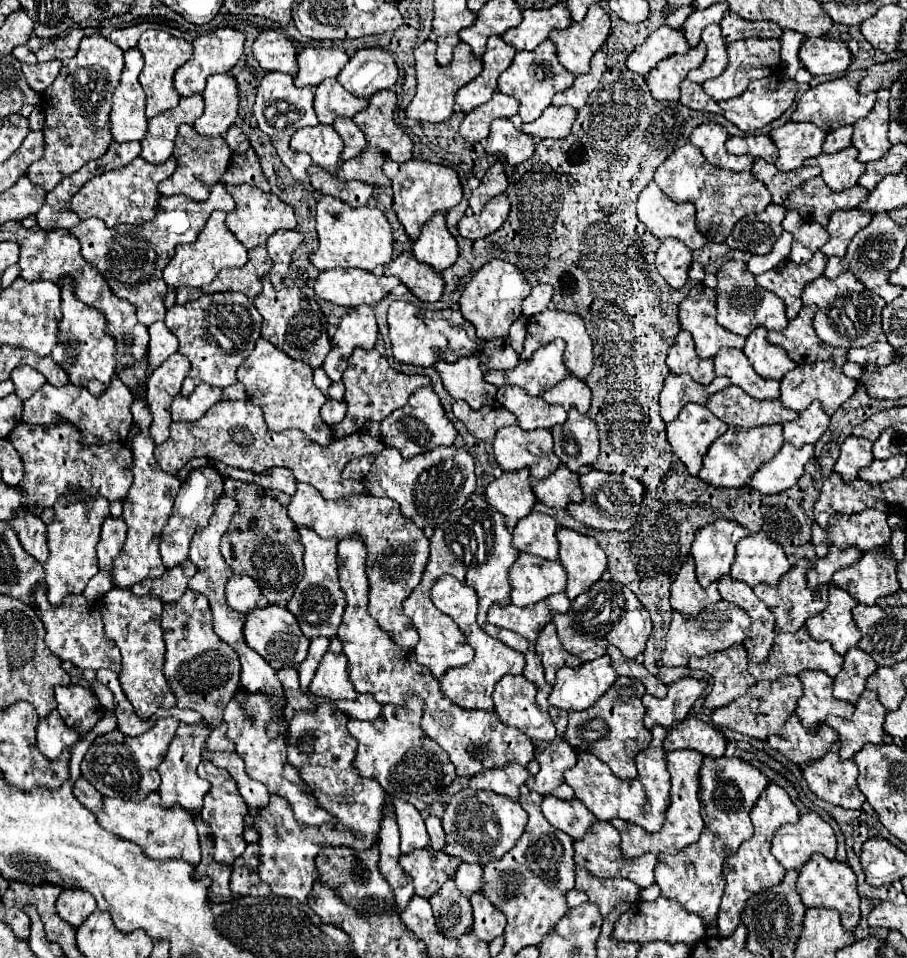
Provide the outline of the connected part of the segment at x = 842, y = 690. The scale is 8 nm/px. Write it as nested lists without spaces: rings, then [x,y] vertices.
[[[859,647],[849,649],[845,655],[843,671],[833,681],[833,695],[847,703],[857,703],[861,693],[865,691],[865,681],[871,673],[875,673],[877,663],[871,655],[863,653]]]

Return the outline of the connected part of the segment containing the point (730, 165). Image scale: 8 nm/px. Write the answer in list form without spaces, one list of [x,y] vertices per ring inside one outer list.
[[[703,123],[695,127],[695,131],[689,135],[689,141],[701,149],[705,159],[711,165],[717,165],[721,169],[729,171],[751,171],[753,157],[751,155],[731,155],[725,149],[727,131],[721,125],[715,123]]]

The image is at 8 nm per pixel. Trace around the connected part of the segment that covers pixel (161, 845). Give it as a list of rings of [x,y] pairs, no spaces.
[[[151,793],[151,797],[137,801],[137,803],[105,797],[103,807],[101,807],[101,811],[95,813],[95,817],[103,829],[107,829],[107,831],[111,831],[127,841],[133,841],[151,859],[179,857],[191,865],[199,865],[199,861],[201,861],[197,829],[195,829],[191,815],[179,807],[163,811],[159,805],[159,793]]]

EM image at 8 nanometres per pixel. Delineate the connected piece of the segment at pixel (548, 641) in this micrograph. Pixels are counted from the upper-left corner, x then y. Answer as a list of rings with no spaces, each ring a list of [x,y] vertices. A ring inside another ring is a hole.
[[[549,623],[543,627],[543,631],[539,633],[537,637],[537,643],[535,643],[535,651],[539,653],[539,657],[543,659],[543,667],[545,667],[545,677],[549,683],[553,683],[553,675],[563,667],[577,667],[581,665],[579,657],[567,653],[563,649],[563,645],[559,643],[559,637],[557,637],[557,631],[555,631],[555,625]]]

